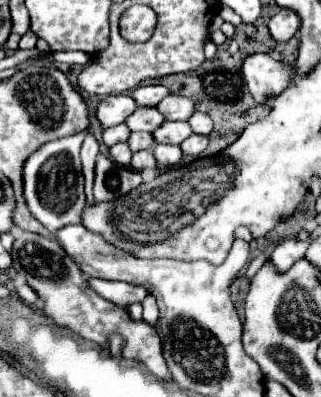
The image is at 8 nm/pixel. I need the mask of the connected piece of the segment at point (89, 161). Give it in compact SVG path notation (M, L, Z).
M87 134L85 136L85 142L83 142L83 148L81 148L81 158L83 158L83 174L85 174L85 194L87 194L87 202L93 204L95 198L93 198L93 166L95 166L95 158L99 154L99 142L93 134Z

